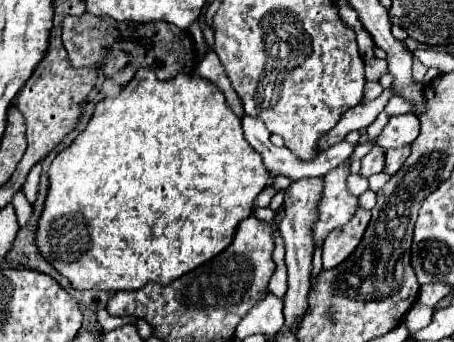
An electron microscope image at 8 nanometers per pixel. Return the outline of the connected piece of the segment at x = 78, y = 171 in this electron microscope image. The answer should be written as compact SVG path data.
M148 68L136 72L134 80L124 86L124 90L116 98L106 98L98 102L92 120L88 122L86 130L66 148L56 156L56 160L50 166L50 190L46 198L44 212L38 222L38 234L36 234L36 244L42 256L60 272L64 274L76 290L138 290L146 286L148 282L158 282L158 284L170 284L182 274L198 268L200 264L212 260L218 256L222 250L226 250L236 234L238 224L254 212L254 200L256 196L264 190L266 182L270 180L270 174L264 168L264 162L260 154L246 142L240 118L226 106L224 94L206 78L198 76L198 72L190 74L178 74L172 80L158 80L156 74Z

